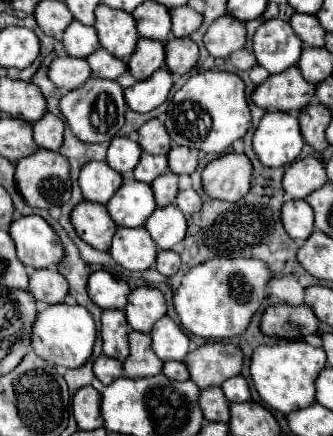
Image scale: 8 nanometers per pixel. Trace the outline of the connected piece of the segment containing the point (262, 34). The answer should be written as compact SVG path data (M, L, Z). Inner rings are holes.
M266 20L254 34L256 60L270 74L282 72L298 64L302 50L304 42L300 42L292 26L284 20Z

